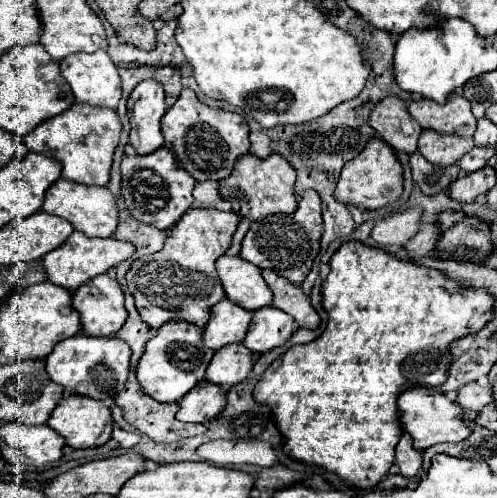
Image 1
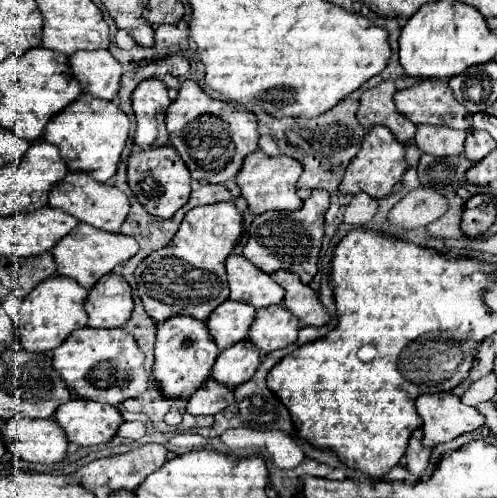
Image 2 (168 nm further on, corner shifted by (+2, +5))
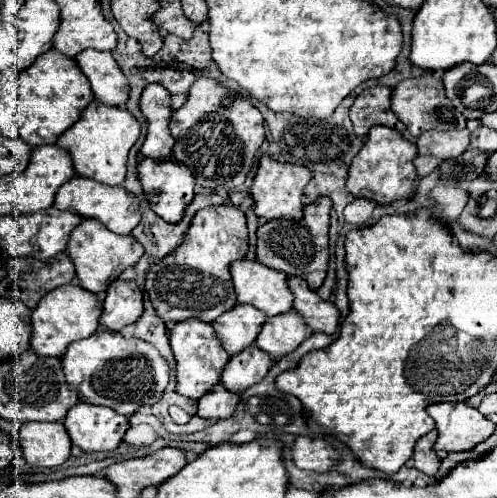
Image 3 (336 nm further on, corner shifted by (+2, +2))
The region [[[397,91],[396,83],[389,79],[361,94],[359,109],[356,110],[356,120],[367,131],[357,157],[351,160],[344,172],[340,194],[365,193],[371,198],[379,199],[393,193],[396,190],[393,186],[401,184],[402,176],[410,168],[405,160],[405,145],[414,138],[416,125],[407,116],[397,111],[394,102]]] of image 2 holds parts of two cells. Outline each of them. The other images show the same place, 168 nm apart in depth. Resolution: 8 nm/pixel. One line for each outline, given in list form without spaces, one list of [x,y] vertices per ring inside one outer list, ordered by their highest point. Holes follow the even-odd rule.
[[[394,80],[380,82],[378,86],[365,90],[360,96],[359,109],[356,110],[356,120],[366,128],[384,126],[391,131],[397,141],[407,145],[413,139],[416,125],[400,114],[395,106],[394,97],[397,93]]]
[[[373,126],[368,129],[357,157],[353,158],[351,163],[347,165],[340,185],[340,194],[365,193],[371,198],[379,199],[393,193],[396,190],[393,186],[401,184],[402,176],[410,168],[405,160],[405,149],[405,145],[397,141],[391,131],[385,129],[384,126]]]

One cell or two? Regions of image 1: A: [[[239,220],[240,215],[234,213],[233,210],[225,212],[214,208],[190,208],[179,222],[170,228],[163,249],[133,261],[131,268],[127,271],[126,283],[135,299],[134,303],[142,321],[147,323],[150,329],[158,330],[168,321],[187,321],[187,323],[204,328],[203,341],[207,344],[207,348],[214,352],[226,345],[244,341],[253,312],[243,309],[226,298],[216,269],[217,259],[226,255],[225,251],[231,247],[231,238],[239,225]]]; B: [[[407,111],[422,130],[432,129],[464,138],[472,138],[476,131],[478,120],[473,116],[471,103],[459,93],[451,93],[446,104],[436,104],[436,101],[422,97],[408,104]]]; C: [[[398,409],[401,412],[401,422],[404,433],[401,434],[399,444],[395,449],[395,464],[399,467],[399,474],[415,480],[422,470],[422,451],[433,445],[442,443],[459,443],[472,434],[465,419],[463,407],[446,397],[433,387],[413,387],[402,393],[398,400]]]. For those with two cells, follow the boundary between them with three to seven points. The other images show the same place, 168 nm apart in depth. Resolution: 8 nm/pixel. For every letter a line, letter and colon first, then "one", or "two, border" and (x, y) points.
A: two, border (226, 298), (219, 300), (210, 309), (204, 328)
B: one
C: two, border (404, 432), (406, 431), (409, 434), (412, 444), (421, 451)

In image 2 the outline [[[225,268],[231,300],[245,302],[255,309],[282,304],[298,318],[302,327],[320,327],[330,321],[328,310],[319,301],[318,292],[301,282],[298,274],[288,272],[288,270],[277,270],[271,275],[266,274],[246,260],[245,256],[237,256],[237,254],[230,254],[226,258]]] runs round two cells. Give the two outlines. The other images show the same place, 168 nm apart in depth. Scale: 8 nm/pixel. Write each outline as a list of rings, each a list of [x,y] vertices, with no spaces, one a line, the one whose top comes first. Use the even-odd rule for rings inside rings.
[[[230,254],[225,268],[231,300],[245,302],[255,309],[282,303],[285,289],[245,256]]]
[[[277,270],[271,274],[271,279],[285,289],[281,304],[298,318],[302,327],[320,327],[328,324],[330,316],[319,301],[318,292],[301,282],[298,274]]]

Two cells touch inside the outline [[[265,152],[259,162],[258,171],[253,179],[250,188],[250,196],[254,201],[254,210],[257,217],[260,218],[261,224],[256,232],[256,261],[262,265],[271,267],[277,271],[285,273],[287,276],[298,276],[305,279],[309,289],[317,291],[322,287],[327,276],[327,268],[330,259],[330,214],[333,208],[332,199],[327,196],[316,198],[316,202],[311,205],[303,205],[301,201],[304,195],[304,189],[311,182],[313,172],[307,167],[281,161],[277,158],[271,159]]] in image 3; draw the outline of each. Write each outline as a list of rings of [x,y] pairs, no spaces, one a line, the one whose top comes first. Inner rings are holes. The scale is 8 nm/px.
[[[265,152],[259,162],[258,171],[250,188],[250,196],[254,201],[254,210],[261,221],[271,220],[295,220],[299,221],[304,216],[304,205],[301,201],[304,189],[311,182],[313,172],[307,167],[271,159]]]
[[[327,196],[316,198],[315,201],[304,206],[304,216],[299,221],[261,221],[256,232],[256,261],[287,276],[302,277],[313,291],[322,287],[327,276],[330,259],[330,214],[333,208],[332,199]]]

